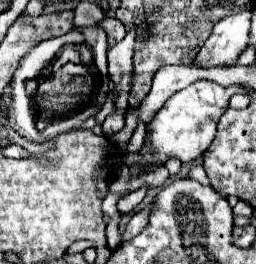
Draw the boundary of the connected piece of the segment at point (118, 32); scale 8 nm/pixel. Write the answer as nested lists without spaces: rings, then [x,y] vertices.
[[[105,17],[105,21],[101,21],[99,27],[107,33],[107,37],[109,37],[109,47],[113,47],[115,43],[119,43],[119,41],[125,37],[125,27],[123,27],[123,23],[121,23],[119,19],[115,19],[115,17]]]

